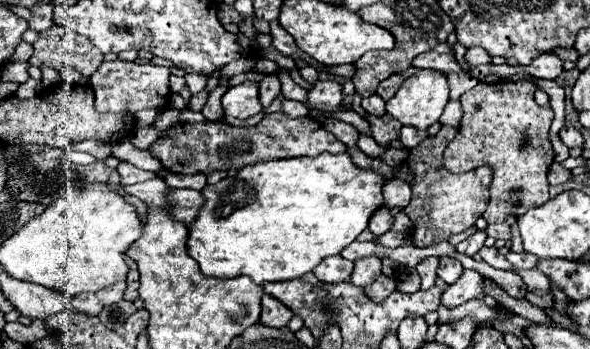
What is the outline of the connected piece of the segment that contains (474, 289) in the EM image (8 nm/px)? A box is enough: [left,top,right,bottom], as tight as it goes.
[442,269,484,309]

